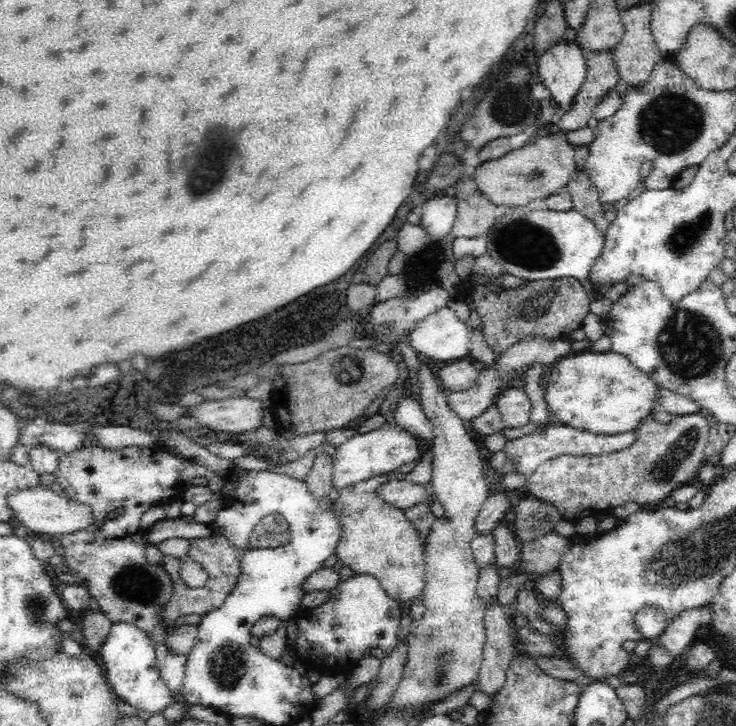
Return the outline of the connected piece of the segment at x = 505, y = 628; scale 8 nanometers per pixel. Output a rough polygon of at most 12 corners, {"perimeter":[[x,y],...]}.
{"perimeter":[[486,610],[484,662],[478,686],[492,698],[504,688],[516,658],[512,610]]}

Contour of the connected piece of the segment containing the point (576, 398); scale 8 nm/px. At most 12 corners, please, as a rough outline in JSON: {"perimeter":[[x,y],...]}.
{"perimeter":[[628,356],[558,360],[544,400],[552,422],[634,432],[662,386]]}

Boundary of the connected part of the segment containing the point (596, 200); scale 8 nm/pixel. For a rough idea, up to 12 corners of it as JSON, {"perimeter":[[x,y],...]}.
{"perimeter":[[578,168],[564,190],[572,208],[592,218],[604,234],[610,228],[600,192]]}

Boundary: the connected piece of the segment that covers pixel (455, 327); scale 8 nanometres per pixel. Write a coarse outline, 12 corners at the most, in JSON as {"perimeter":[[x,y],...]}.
{"perimeter":[[452,308],[410,334],[422,360],[462,360],[472,332]]}

